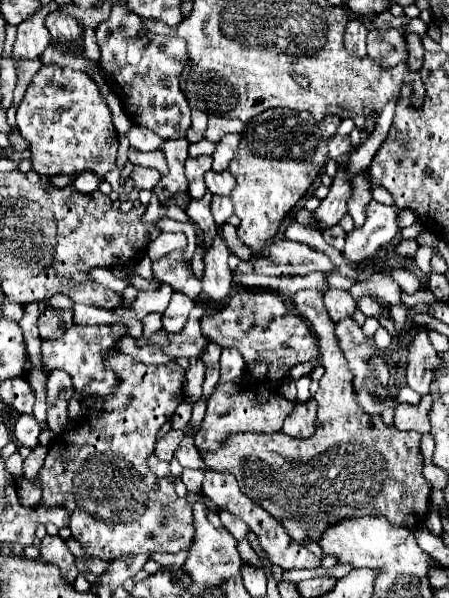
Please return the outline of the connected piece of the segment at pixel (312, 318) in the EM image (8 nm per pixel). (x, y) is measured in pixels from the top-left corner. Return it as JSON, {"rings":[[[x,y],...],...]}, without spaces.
{"rings":[[[299,291],[293,297],[297,313],[305,317],[305,321],[313,327],[319,351],[321,351],[321,363],[325,367],[325,375],[319,381],[319,391],[315,393],[317,401],[317,431],[309,441],[293,441],[293,437],[285,437],[283,433],[229,433],[221,447],[217,451],[201,451],[201,457],[209,469],[215,471],[229,471],[235,475],[241,491],[255,499],[265,511],[269,511],[273,517],[277,517],[285,527],[287,533],[297,541],[303,543],[305,539],[321,539],[325,527],[337,523],[345,515],[345,503],[351,501],[363,501],[363,513],[371,515],[385,515],[389,523],[399,527],[413,529],[423,521],[423,517],[429,511],[429,493],[431,483],[423,477],[423,455],[419,449],[421,433],[417,431],[399,431],[397,427],[387,427],[379,415],[367,415],[353,391],[353,373],[345,361],[345,355],[339,347],[339,339],[335,335],[335,321],[329,317],[325,303],[323,303],[323,291]]]}

